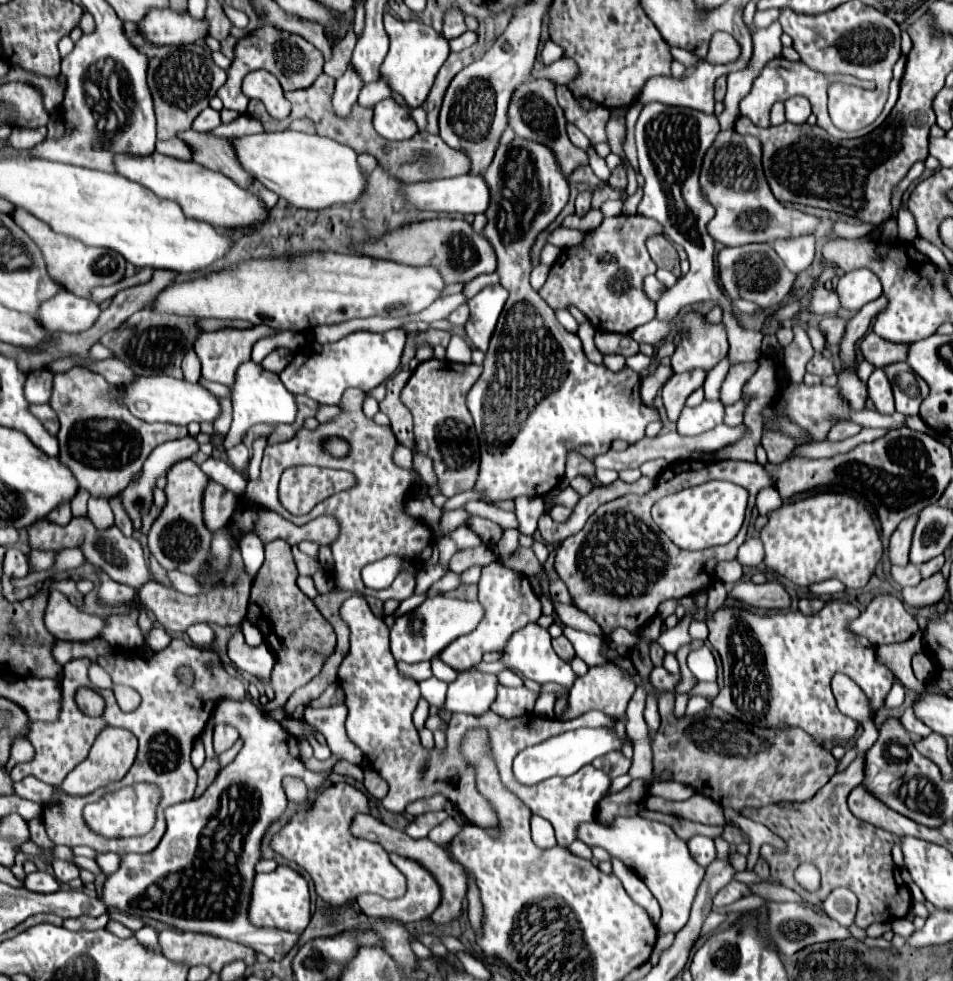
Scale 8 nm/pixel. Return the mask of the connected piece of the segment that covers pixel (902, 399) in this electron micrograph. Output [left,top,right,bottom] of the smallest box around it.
[883,362,929,416]

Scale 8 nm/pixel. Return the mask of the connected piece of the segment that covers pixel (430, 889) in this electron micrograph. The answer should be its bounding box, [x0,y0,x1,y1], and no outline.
[357,854,441,922]

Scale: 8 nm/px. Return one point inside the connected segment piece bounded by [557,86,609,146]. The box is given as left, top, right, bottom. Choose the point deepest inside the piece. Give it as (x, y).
(593, 123)

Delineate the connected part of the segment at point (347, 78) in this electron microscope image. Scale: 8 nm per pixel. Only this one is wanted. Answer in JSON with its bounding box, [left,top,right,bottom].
[333,66,361,118]

